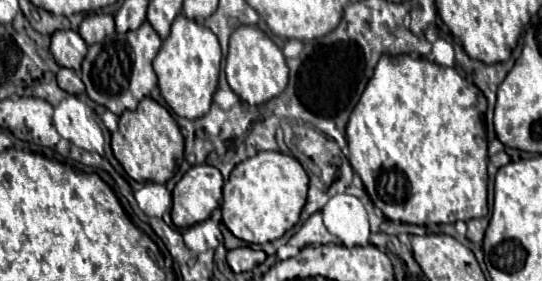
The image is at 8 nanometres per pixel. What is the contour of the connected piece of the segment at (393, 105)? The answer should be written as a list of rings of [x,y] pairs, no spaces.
[[[383,54],[379,58],[379,64],[375,66],[375,72],[371,80],[367,82],[367,88],[363,96],[359,98],[359,104],[353,108],[345,134],[347,134],[347,146],[349,146],[349,164],[353,166],[355,174],[359,174],[367,194],[371,196],[373,204],[389,218],[391,222],[403,222],[403,224],[453,224],[457,220],[471,220],[471,218],[483,218],[487,216],[487,181],[488,181],[488,140],[483,126],[483,98],[475,84],[469,84],[455,68],[441,68],[439,64],[433,64],[425,58],[411,58],[409,54]]]

